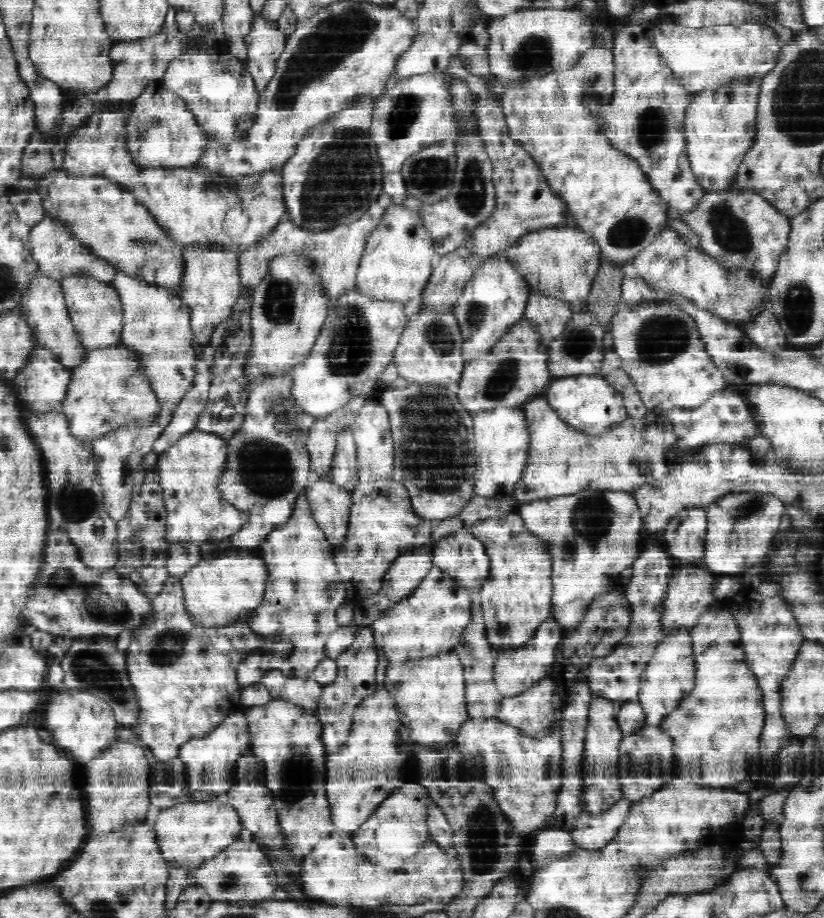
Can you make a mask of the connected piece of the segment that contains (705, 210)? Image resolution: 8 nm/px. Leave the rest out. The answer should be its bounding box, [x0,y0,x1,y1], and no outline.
[681,184,791,284]

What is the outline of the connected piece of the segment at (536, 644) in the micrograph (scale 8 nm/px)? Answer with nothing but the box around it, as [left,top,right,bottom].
[494,616,564,697]

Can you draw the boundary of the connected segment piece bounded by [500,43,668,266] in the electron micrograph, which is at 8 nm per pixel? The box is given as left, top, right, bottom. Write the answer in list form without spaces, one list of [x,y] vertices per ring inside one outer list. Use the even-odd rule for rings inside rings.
[[[604,43],[594,45],[576,66],[568,70],[532,78],[512,88],[506,87],[500,105],[507,122],[507,131],[538,165],[547,187],[561,200],[570,226],[592,236],[600,247],[602,262],[620,266],[642,252],[653,241],[656,233],[667,226],[665,218],[668,205],[648,179],[644,178],[644,172],[638,168],[639,164],[614,148],[602,129],[598,130],[598,122],[586,106],[586,90],[594,92],[594,98],[600,106],[606,106],[612,100],[615,89],[614,70],[612,49],[606,49]]]

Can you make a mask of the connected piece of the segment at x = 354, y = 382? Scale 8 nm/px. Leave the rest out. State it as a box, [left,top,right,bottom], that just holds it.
[290,288,407,418]

